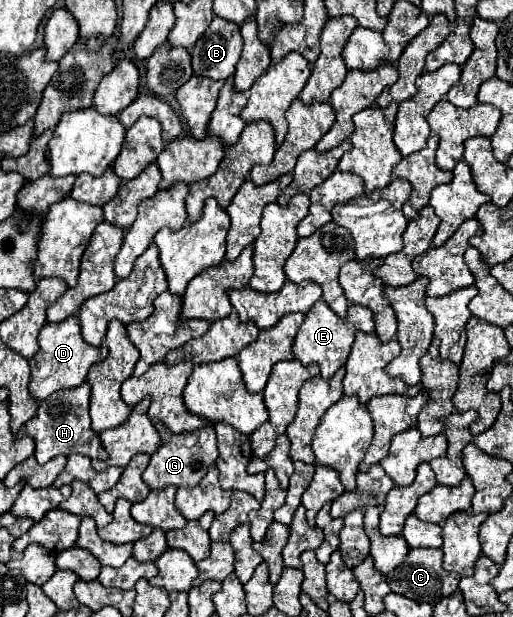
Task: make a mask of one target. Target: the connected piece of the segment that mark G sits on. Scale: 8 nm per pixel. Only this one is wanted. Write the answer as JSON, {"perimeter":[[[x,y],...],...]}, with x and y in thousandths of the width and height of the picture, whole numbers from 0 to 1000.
{"perimeter":[[[296,681],[300,694],[308,697],[316,720],[304,736],[296,736],[288,759],[281,762],[277,775],[288,784],[292,794],[320,794],[327,788],[366,788],[378,791],[386,781],[402,771],[405,759],[421,752],[425,742],[425,726],[421,726],[421,700],[417,690],[394,690],[382,700],[363,700],[363,703],[331,703],[327,694],[312,681]]]}

